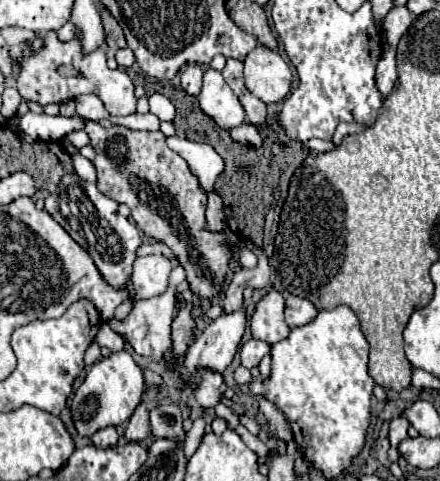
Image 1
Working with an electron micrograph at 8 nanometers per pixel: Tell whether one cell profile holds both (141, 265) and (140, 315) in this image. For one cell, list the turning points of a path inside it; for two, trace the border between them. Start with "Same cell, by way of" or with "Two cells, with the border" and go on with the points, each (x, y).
Two cells, with the border (136, 301), (154, 298), (155, 296), (160, 296), (161, 294), (164, 294), (167, 291), (170, 282), (169, 277), (172, 271), (172, 267)

